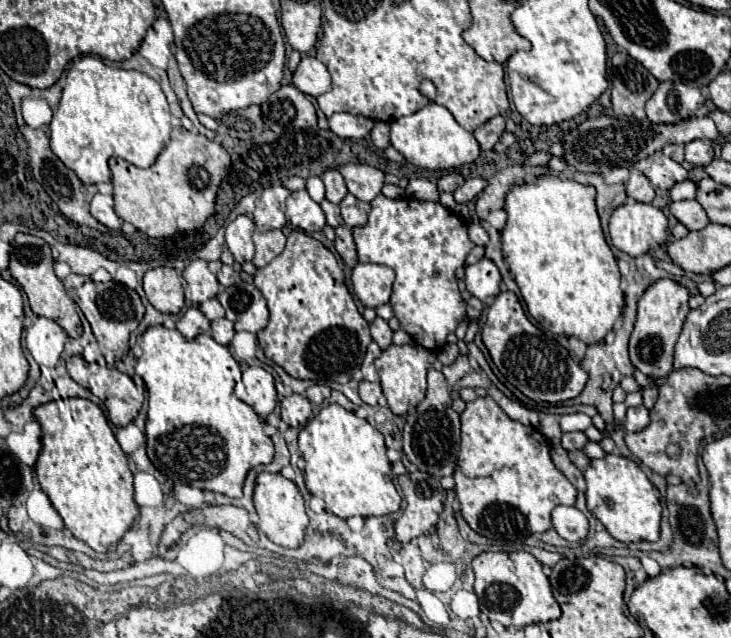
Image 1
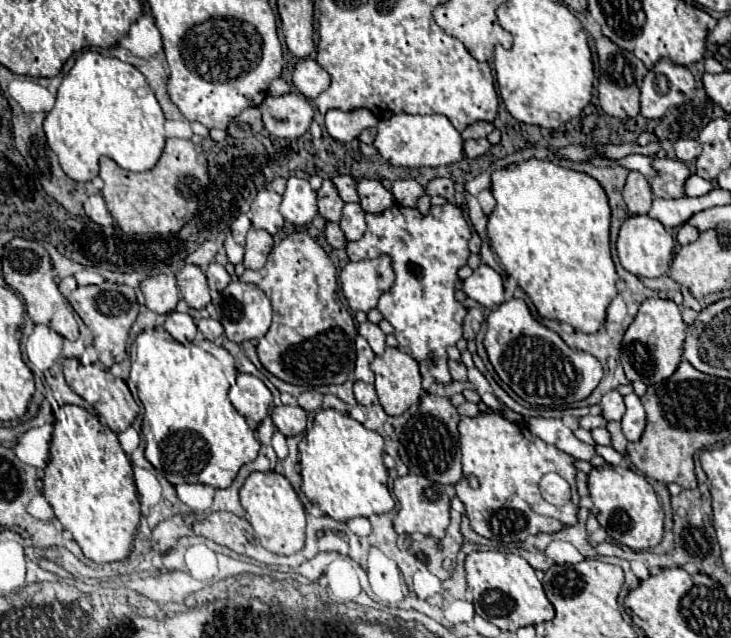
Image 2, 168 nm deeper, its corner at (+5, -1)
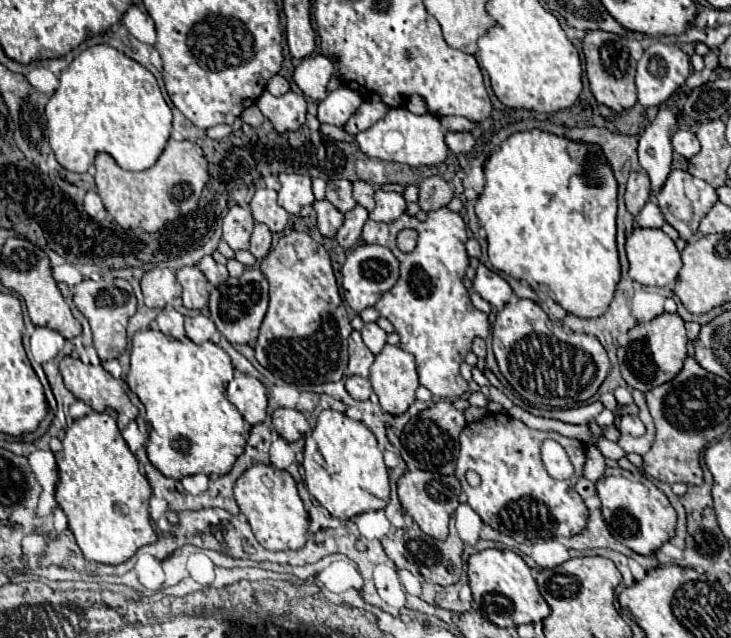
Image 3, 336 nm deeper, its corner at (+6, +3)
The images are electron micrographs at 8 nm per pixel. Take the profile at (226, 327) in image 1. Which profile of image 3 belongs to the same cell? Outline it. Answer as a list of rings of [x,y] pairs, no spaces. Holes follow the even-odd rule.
[[[197,315],[197,317],[187,317],[185,319],[185,333],[193,343],[209,341],[215,331],[217,331],[215,323],[205,315]]]

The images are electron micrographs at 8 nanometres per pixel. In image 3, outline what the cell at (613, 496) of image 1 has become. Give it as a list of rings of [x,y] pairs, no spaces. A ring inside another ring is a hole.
[[[611,475],[601,477],[597,481],[597,495],[601,499],[601,513],[605,517],[605,523],[611,531],[611,535],[627,545],[629,549],[651,555],[659,545],[667,543],[675,533],[675,509],[671,507],[669,499],[645,477],[639,479],[627,479],[623,475]]]

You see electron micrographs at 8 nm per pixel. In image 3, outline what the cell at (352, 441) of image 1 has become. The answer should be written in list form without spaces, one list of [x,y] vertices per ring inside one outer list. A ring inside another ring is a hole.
[[[327,409],[305,439],[305,485],[309,493],[337,519],[351,519],[365,511],[385,509],[389,501],[389,473],[375,435],[345,413]]]

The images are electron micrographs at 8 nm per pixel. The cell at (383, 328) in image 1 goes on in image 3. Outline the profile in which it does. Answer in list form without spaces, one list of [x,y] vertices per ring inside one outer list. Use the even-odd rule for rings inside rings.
[[[365,323],[365,327],[361,329],[363,335],[363,343],[371,349],[371,353],[379,353],[385,343],[387,343],[387,333],[377,325],[377,323]]]

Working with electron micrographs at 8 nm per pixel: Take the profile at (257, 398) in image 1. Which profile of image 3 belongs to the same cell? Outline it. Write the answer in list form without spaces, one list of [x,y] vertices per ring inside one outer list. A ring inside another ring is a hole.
[[[235,373],[227,387],[227,399],[241,411],[249,425],[257,425],[267,417],[267,389],[251,375]]]

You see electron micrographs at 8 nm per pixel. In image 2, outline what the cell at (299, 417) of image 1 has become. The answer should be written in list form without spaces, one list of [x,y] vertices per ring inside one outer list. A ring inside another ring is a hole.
[[[278,405],[272,411],[272,421],[286,437],[296,437],[306,429],[306,411],[302,407]]]

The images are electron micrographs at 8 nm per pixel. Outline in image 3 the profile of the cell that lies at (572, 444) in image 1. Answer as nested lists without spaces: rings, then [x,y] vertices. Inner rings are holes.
[[[605,437],[597,439],[595,447],[597,447],[605,457],[609,457],[609,459],[619,459],[619,457],[623,457],[623,455],[625,455],[625,451],[623,451],[617,443],[613,443],[613,441],[605,439]]]

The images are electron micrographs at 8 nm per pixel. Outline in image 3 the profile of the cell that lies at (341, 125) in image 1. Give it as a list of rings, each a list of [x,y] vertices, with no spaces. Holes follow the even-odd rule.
[[[341,85],[319,103],[317,117],[321,123],[345,127],[345,123],[351,119],[351,115],[359,109],[361,103],[363,103],[363,99],[359,97],[359,93],[355,93],[347,85]]]

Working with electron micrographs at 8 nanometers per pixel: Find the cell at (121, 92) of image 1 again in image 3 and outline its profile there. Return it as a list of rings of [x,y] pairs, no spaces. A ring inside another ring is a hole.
[[[93,45],[81,51],[71,61],[71,65],[63,69],[59,81],[61,83],[57,91],[45,107],[49,141],[59,165],[73,173],[87,173],[99,151],[109,153],[117,161],[117,165],[127,171],[145,171],[155,165],[169,139],[173,115],[151,71],[109,45]]]

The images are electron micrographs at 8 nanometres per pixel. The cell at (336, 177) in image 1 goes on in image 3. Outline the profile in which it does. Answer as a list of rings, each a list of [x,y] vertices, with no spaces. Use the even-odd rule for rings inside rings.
[[[355,181],[353,183],[353,199],[363,205],[367,211],[371,211],[375,207],[375,201],[373,201],[373,185],[365,183],[365,181]]]

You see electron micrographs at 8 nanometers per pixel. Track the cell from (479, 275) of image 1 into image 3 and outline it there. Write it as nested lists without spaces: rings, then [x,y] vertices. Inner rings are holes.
[[[485,265],[477,267],[477,275],[473,279],[473,289],[485,301],[489,301],[491,307],[495,307],[495,309],[501,309],[513,297],[509,283],[501,275],[497,275],[495,271],[487,269]]]

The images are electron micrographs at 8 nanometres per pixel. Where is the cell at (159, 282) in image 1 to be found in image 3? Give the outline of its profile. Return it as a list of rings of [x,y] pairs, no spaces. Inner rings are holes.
[[[153,269],[143,275],[141,291],[143,291],[147,307],[163,309],[167,303],[171,303],[175,297],[181,295],[181,285],[173,271]]]

